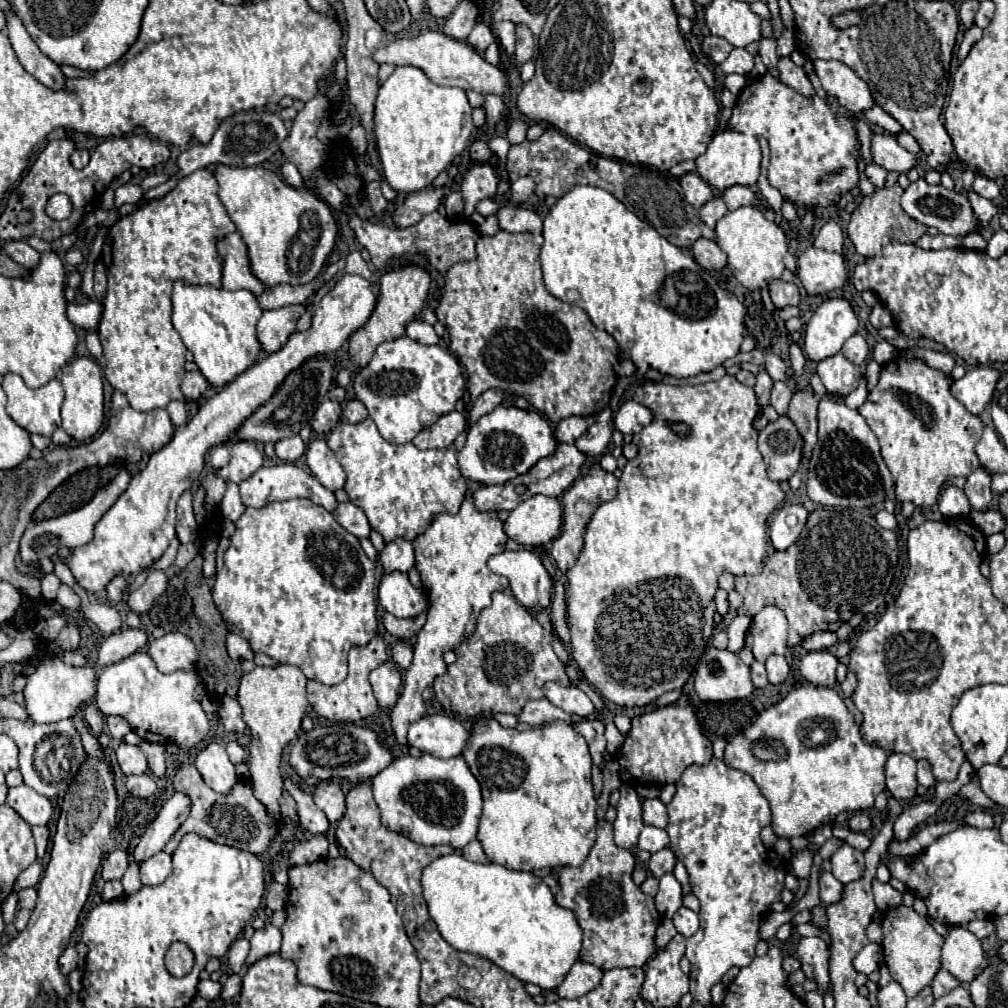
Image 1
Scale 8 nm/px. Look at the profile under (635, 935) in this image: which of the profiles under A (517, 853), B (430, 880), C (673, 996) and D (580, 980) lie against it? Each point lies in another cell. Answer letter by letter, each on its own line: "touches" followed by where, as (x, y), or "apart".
A: touches (586, 854)
B: touches (575, 920)
C: touches (649, 959)
D: touches (591, 964)

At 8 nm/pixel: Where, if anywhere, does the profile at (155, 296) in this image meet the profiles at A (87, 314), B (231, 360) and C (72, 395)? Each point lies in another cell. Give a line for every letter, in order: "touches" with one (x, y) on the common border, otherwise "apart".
A: touches (100, 315)
B: touches (172, 306)
C: touches (100, 367)

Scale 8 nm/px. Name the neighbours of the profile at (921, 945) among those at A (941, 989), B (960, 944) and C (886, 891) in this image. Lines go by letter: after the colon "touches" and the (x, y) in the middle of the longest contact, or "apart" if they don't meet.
A: touches (935, 975)
B: touches (941, 953)
C: touches (892, 908)

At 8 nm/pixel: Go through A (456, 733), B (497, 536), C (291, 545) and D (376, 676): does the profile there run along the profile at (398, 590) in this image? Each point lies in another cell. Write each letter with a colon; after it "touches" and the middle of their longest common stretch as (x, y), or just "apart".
A: apart
B: touches (427, 599)
C: touches (375, 597)
D: apart

